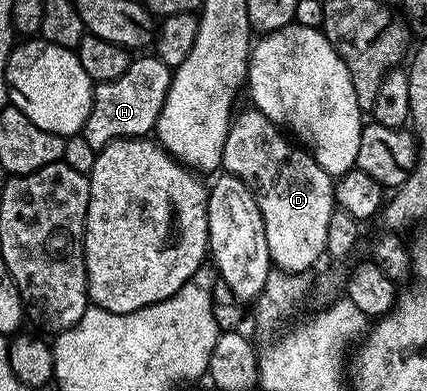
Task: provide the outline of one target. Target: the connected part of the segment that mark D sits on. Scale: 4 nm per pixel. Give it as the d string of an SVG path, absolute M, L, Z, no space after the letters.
M247 108L239 118L237 115L231 121L230 131L224 140L221 169L250 185L250 191L254 194L260 216L264 220L264 236L268 240L270 261L277 269L288 274L302 274L318 257L326 254L328 222L332 220L336 209L335 179L328 172L324 172L320 164L316 164L309 150L291 141L276 123L268 120L268 116L253 108Z

